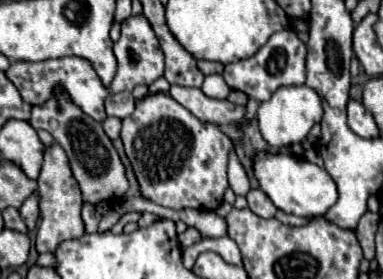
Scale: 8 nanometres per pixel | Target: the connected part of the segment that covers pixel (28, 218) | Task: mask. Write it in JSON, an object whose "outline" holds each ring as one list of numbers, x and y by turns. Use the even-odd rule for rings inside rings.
{"outline":[[32,194,24,200,24,204,20,208,20,216,24,218,24,222,30,230,36,228,36,222,38,222,38,196,36,194]]}

